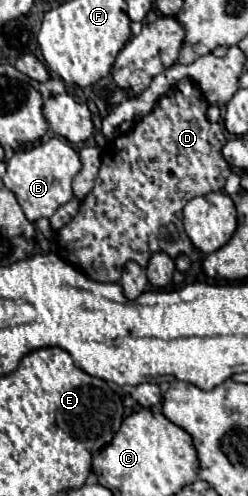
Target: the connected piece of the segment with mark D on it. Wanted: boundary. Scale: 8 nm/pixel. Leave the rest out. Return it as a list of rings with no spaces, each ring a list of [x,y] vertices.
[[[185,78],[173,84],[169,92],[159,98],[155,108],[145,118],[135,122],[129,132],[119,134],[105,144],[109,148],[101,150],[101,170],[97,174],[95,188],[81,202],[75,218],[65,224],[63,230],[59,230],[57,244],[59,256],[63,260],[77,266],[97,282],[119,282],[121,270],[127,260],[135,260],[141,268],[145,268],[153,252],[167,252],[171,258],[179,254],[185,254],[191,260],[201,258],[201,252],[193,248],[183,230],[181,210],[195,196],[223,190],[225,180],[231,174],[231,166],[221,154],[227,138],[219,124],[211,124],[207,120],[205,112],[205,94],[197,88],[197,84],[193,84],[191,78]]]

